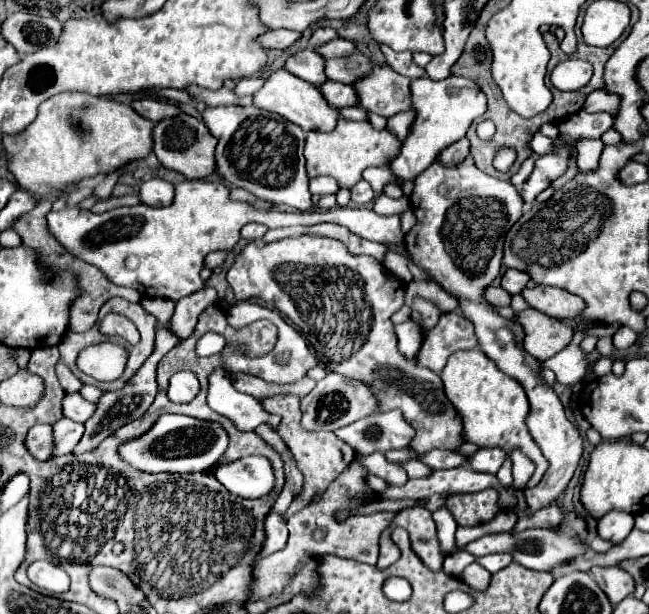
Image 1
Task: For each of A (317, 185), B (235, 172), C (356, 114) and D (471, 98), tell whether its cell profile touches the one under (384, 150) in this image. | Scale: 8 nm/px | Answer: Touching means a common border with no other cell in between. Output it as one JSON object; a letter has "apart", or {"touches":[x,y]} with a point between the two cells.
{"A":{"touches":[328,176]},"B":{"touches":[303,146]},"C":{"touches":[354,120]},"D":{"touches":[396,156]}}

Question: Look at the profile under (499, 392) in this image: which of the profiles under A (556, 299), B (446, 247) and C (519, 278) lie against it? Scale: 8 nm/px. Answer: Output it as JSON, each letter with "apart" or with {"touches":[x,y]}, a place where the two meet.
{"A":"apart","B":{"touches":[526,415]},"C":"apart"}

